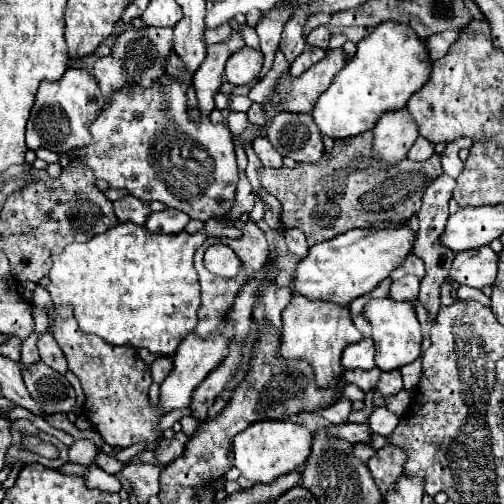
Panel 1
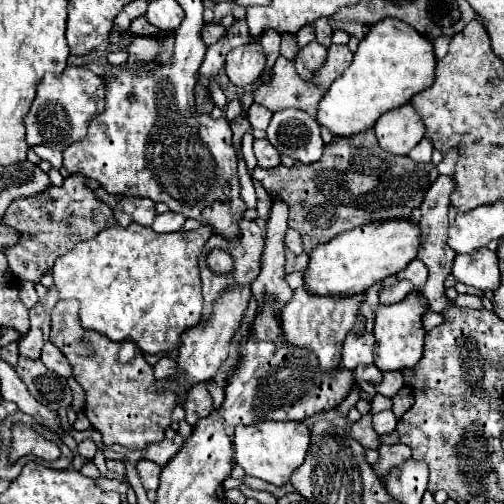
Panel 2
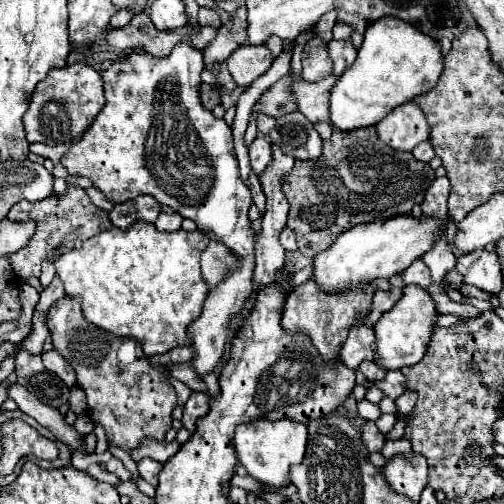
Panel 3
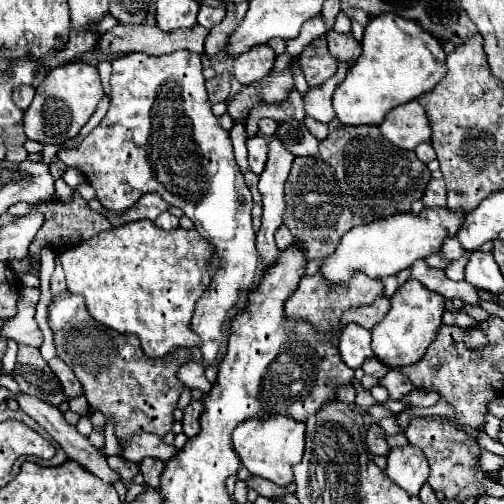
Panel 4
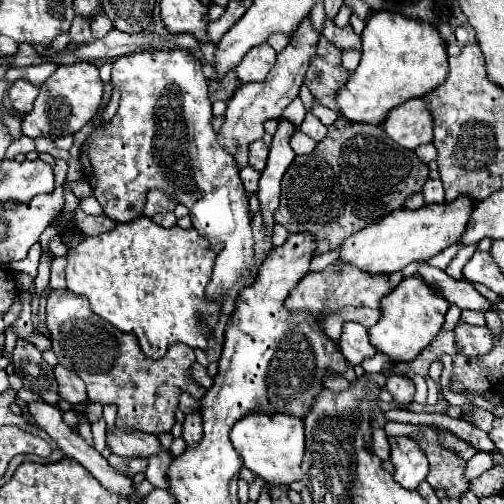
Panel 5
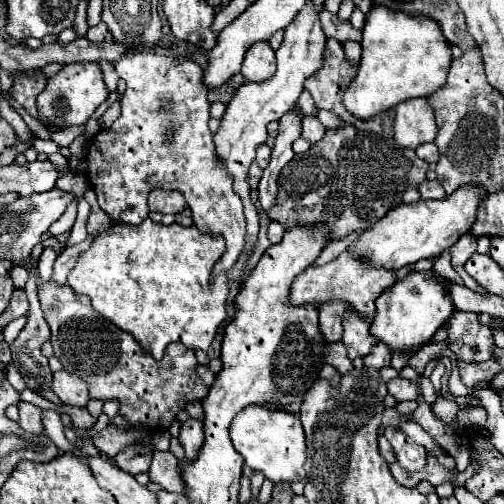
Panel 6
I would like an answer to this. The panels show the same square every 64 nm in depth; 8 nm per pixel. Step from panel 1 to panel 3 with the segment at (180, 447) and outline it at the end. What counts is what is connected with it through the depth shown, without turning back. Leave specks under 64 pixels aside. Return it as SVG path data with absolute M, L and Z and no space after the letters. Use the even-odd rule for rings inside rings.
M144 440L144 444L140 444L140 448L136 448L136 450L132 450L130 456L136 462L140 462L142 458L148 456L148 458L164 464L170 456L174 456L178 452L178 448L180 448L178 440L172 440L172 442L166 442L166 440L162 440L162 442L158 442L158 440Z

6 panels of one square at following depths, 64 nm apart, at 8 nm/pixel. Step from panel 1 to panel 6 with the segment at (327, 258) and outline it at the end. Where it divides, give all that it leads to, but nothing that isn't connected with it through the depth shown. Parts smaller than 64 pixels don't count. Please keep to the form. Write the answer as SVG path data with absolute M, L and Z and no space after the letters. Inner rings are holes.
M460 188L460 192L454 192L454 196L446 196L444 200L420 200L412 206L400 204L400 208L388 212L388 216L378 220L372 228L368 228L368 232L362 232L348 246L348 252L354 258L368 260L372 266L386 270L398 270L422 258L436 258L454 246L460 236L468 234L484 198L486 196L480 196L480 192L472 192L472 188Z

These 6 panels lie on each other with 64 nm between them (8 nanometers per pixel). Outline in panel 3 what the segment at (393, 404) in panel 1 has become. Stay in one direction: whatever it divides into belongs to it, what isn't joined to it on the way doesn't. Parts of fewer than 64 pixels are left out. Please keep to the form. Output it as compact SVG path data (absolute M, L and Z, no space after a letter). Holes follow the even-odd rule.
M406 390L400 398L396 398L396 414L402 416L402 414L410 414L412 408L416 404L416 394L412 390Z

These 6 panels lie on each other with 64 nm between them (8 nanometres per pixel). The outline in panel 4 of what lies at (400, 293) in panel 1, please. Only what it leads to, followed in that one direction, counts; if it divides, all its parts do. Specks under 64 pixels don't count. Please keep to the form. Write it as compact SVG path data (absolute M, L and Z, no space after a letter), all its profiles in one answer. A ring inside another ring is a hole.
M378 296L370 306L364 308L354 308L352 312L348 312L348 316L344 316L344 322L356 322L368 330L372 330L382 318L384 314L390 310L390 298L388 296Z

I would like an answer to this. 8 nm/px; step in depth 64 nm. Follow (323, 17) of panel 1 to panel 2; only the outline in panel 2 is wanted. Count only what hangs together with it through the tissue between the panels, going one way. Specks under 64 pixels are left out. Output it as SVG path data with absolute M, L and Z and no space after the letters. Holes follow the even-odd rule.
M313 24L302 27L297 32L297 36L298 36L298 50L301 50L304 46L306 46L306 44L310 43L315 39Z

